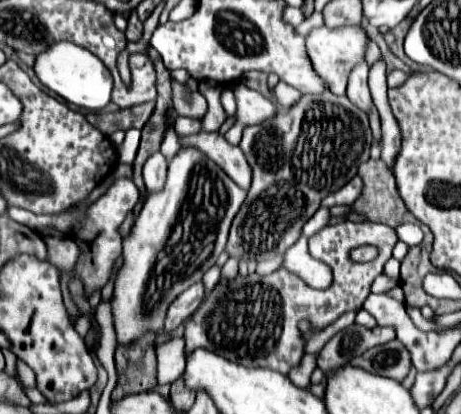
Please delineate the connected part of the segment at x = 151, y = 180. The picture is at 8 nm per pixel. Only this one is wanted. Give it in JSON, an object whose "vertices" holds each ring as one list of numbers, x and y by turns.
{"vertices":[[157,151,147,159,143,167,143,179,145,179,147,191,161,189,161,185,165,183,165,173,167,173,167,159,163,157,161,151]]}

